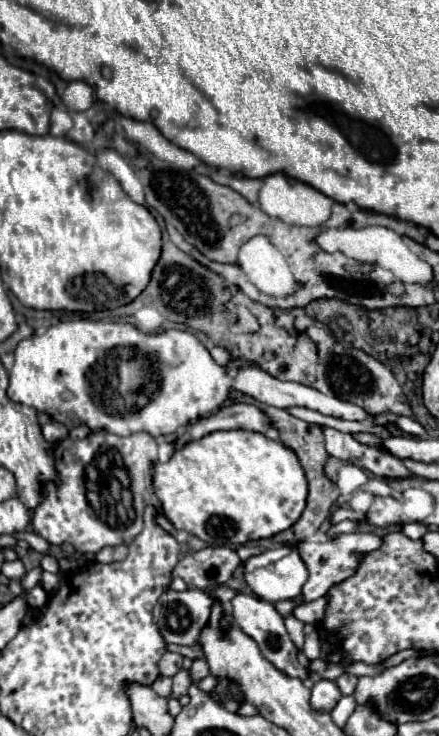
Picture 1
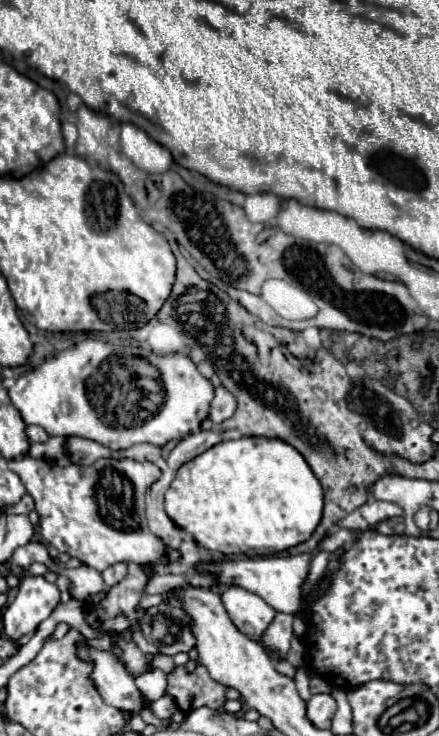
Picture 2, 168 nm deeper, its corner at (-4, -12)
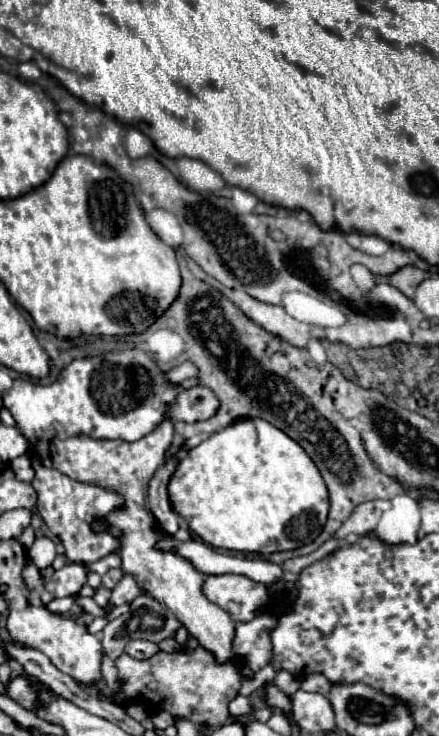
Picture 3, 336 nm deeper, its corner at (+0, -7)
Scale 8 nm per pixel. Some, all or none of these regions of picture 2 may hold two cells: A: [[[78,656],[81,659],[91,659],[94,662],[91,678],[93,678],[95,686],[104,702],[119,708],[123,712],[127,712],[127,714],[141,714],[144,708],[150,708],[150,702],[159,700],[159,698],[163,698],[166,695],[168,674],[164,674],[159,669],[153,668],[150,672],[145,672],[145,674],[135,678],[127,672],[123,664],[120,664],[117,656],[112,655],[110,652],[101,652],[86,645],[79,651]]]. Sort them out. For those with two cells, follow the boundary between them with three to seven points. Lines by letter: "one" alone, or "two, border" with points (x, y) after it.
A: two, border (135, 678), (133, 681), (136, 687), (150, 701)

